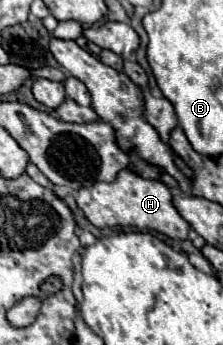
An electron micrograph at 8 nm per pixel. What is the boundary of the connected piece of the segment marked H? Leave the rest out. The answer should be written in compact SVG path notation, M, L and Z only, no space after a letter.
M123 169L113 183L95 183L93 187L83 187L77 193L77 205L83 209L85 217L95 227L135 227L135 229L153 229L171 239L187 239L191 225L179 215L173 205L173 195L167 185L143 179L129 169Z

